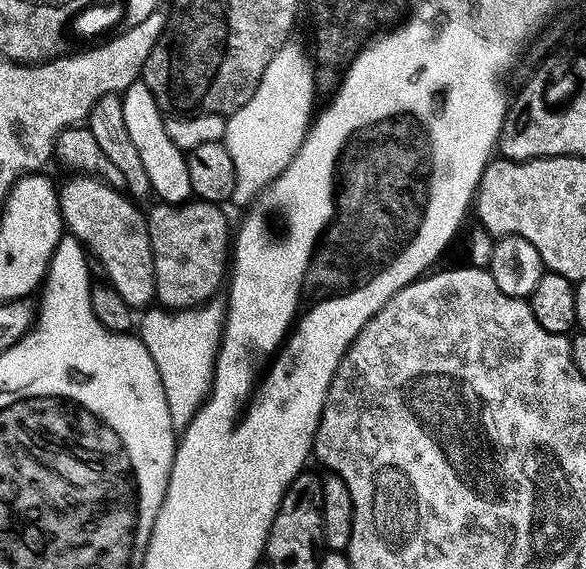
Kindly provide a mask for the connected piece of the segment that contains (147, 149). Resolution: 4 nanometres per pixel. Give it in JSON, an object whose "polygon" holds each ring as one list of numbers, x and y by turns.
{"polygon":[[143,80,133,82,121,94,123,104,123,124,127,126,127,136,131,136,131,144,135,144,135,152,139,152,139,160,143,160,143,168,147,168,147,180,150,191,158,194,161,202,180,204,190,201,193,189,187,176,185,154,167,136,165,118,157,106,155,96,151,96,151,88]]}

